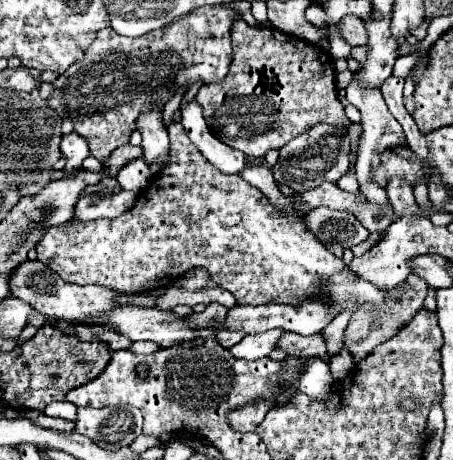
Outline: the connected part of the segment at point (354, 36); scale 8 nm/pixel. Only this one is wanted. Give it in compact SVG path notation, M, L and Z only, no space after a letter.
M347 17L347 19L343 19L343 23L339 25L339 29L341 29L341 35L345 37L345 41L351 47L367 45L367 29L365 29L365 25L363 25L361 19Z

